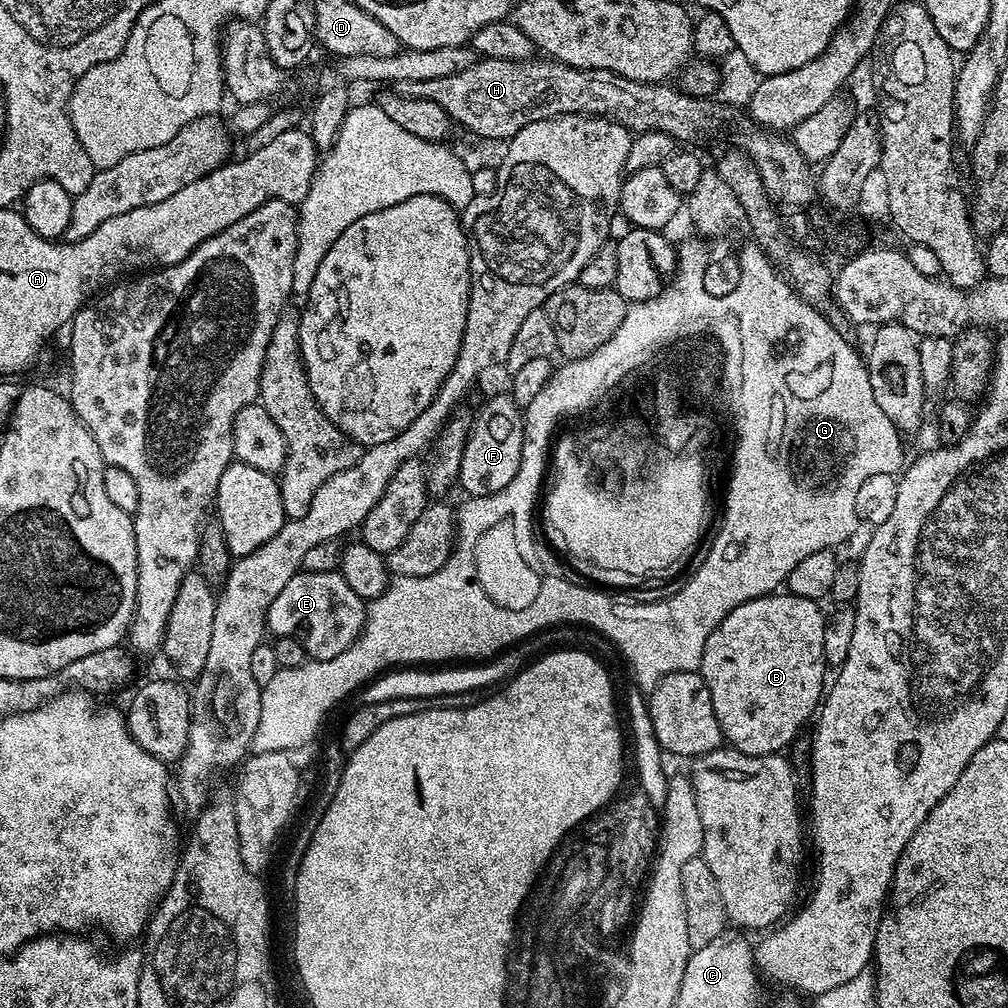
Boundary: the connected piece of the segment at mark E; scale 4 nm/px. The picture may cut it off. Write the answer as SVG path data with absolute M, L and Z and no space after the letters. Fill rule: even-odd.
M339 571L296 573L286 586L282 586L282 594L270 602L267 631L273 637L292 636L308 652L313 660L329 660L338 658L360 637L364 630L366 601L354 590L350 590L346 578Z

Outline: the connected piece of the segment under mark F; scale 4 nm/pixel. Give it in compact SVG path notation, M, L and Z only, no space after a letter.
M511 395L496 396L493 400L488 400L480 408L480 413L475 413L472 429L466 442L466 450L462 454L460 463L460 475L458 477L459 487L464 487L468 491L469 497L489 496L506 486L518 474L518 466L522 458L522 442L524 441L524 418L522 409L512 401Z

